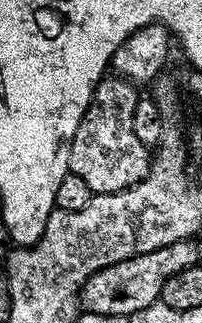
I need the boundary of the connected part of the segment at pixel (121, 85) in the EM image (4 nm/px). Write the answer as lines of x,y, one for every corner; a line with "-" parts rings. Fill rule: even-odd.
106,76
95,88
93,102
87,108
75,136
71,140
69,149
69,173
79,176
86,182
87,188
91,188
94,194
114,194
141,182
149,174
151,165
151,150
135,136
133,117
135,116
135,104
139,97
138,87
134,83
120,76

